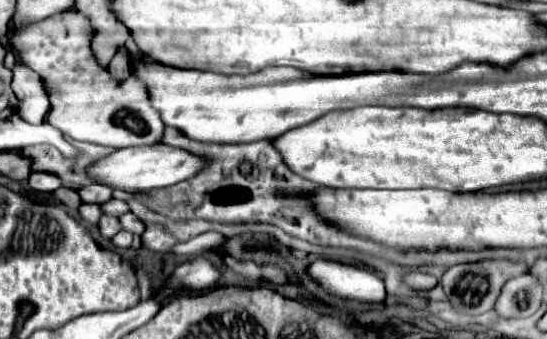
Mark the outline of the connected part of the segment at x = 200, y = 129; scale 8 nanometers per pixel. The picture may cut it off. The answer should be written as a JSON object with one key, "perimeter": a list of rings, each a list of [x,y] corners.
{"perimeter":[[[158,65],[158,73],[154,73],[154,81],[148,81],[148,87],[152,87],[150,97],[154,107],[160,111],[164,125],[176,127],[192,139],[210,143],[252,143],[254,139],[280,137],[288,129],[314,121],[333,110],[378,105],[378,101],[382,101],[380,97],[384,95],[384,71],[346,73],[331,77],[314,77],[310,73],[296,71],[296,79],[290,85],[282,85],[282,69],[270,67],[262,69],[260,75],[254,75],[254,85],[262,85],[258,89],[230,89],[226,83],[246,81],[246,85],[252,85],[252,75],[246,79],[234,75],[224,77],[204,71],[172,69],[166,65]]]}

